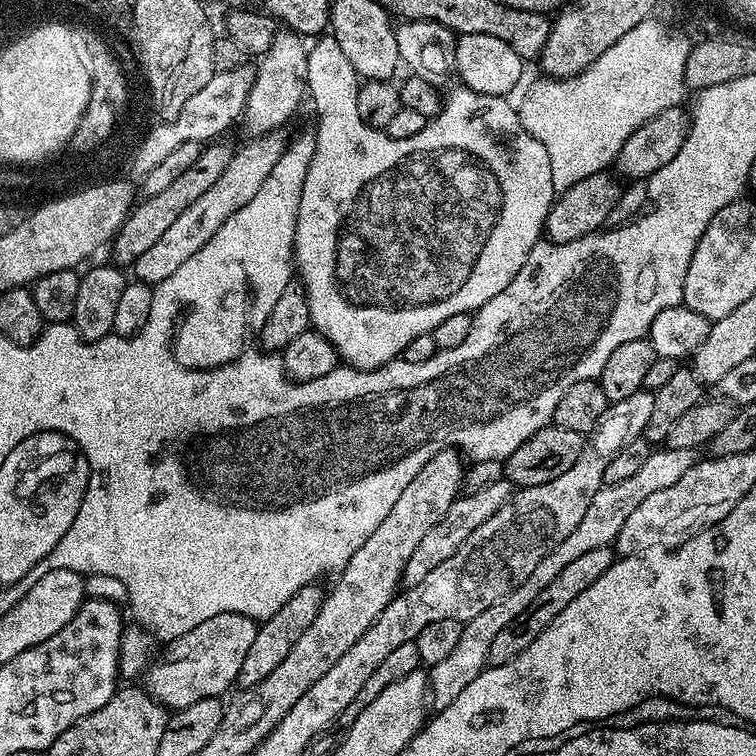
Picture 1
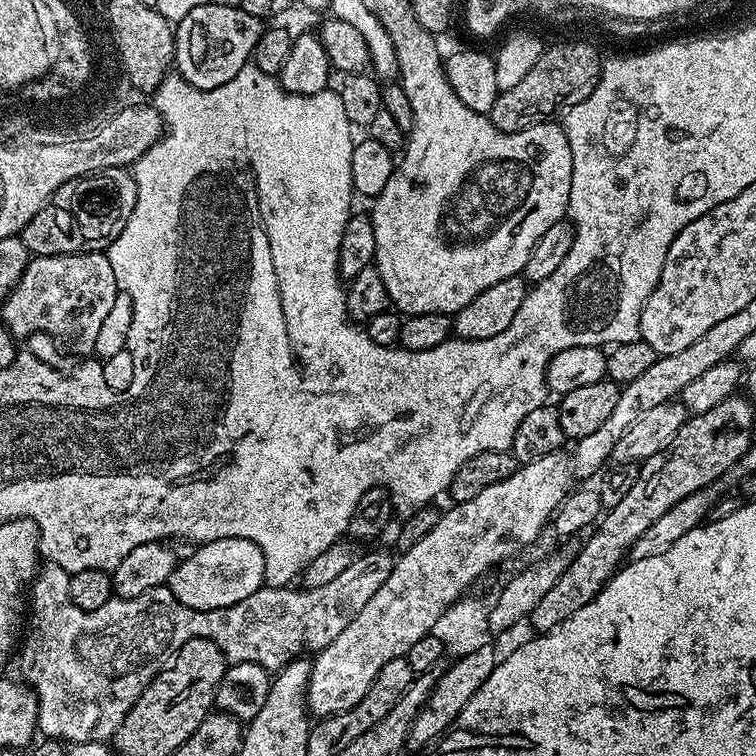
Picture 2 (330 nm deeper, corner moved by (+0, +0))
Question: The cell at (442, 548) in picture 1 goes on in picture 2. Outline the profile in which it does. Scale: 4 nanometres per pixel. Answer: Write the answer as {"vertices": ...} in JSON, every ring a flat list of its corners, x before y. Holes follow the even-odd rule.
{"vertices":[[368,552,365,556,357,555,352,564,346,566,346,570,342,570,342,574,338,574,338,578,333,578,327,586,300,592,295,592,292,586,263,586,236,605,205,612,184,606,176,600,168,586,151,588,146,590,146,594,138,594,138,598,110,599,106,606,98,606,98,610,82,610,72,599,69,569,51,562,45,563,32,581,30,615,18,652,20,668,25,676,23,679,36,694,39,731,49,740,67,742,69,745,111,741,126,714,130,714,134,702,138,702,142,690,146,690,146,686,164,669,178,649,194,638,213,640,222,650,225,661,234,664,254,662,270,674,275,674,290,661,330,646,330,642,334,642,334,638,338,638,338,634,342,634,342,630,346,630,346,626,358,618,362,606,374,598,382,582,390,578,393,563,393,553]]}

